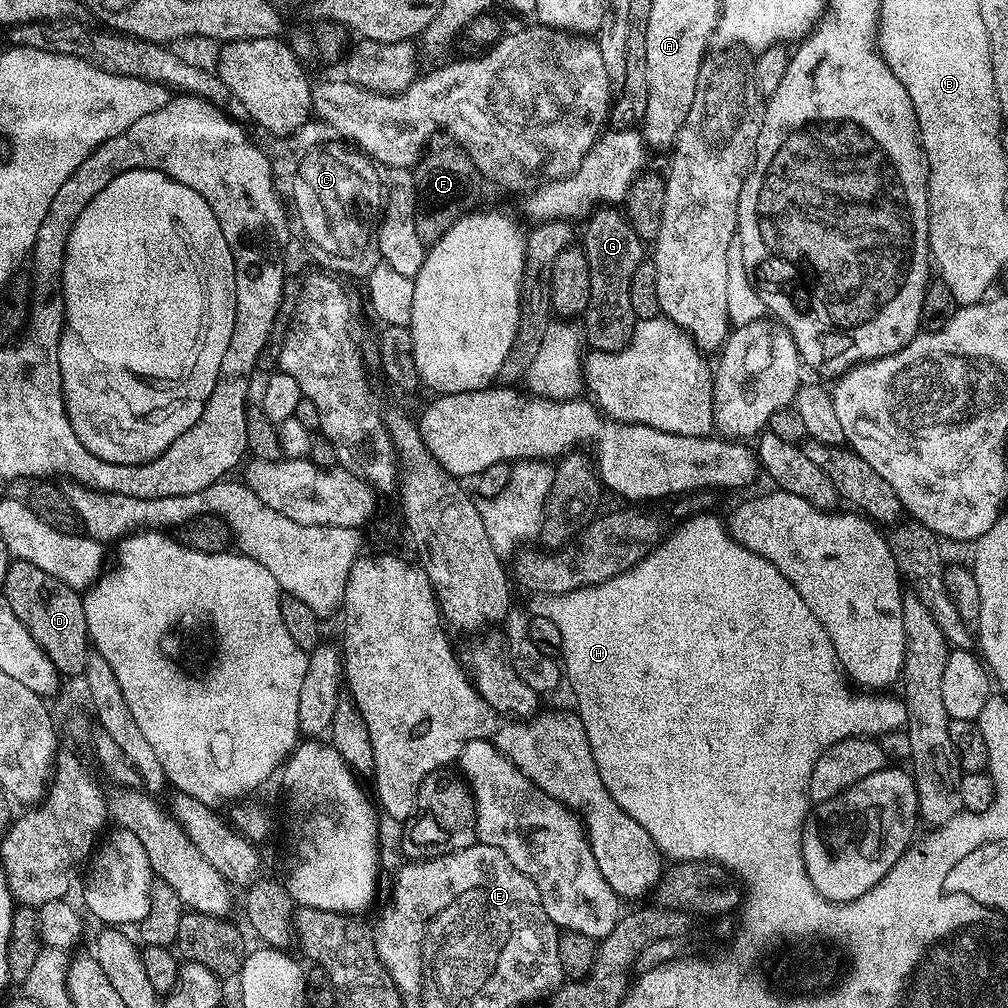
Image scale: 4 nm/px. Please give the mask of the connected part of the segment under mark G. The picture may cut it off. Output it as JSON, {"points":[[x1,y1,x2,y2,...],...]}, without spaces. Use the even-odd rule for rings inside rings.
{"points":[[601,206,587,217,584,228,584,241,582,247,586,254,586,262,590,262,590,302,588,308,582,314,584,320,582,335,589,349,597,352,617,352,628,345,628,340,634,334,638,323,634,314,634,306,630,306,630,278,634,278,634,270,638,270,640,264,645,263,645,241,632,229,625,213,616,206]]}

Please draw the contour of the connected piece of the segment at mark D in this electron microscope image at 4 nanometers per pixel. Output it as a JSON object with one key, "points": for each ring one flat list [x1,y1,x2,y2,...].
{"points":[[13,559,8,565,2,594,10,602,14,614,18,614,33,638,43,646,61,677,83,677,90,655,90,637,81,593,66,586,66,582,46,574,46,570,38,570,38,566,25,560]]}

